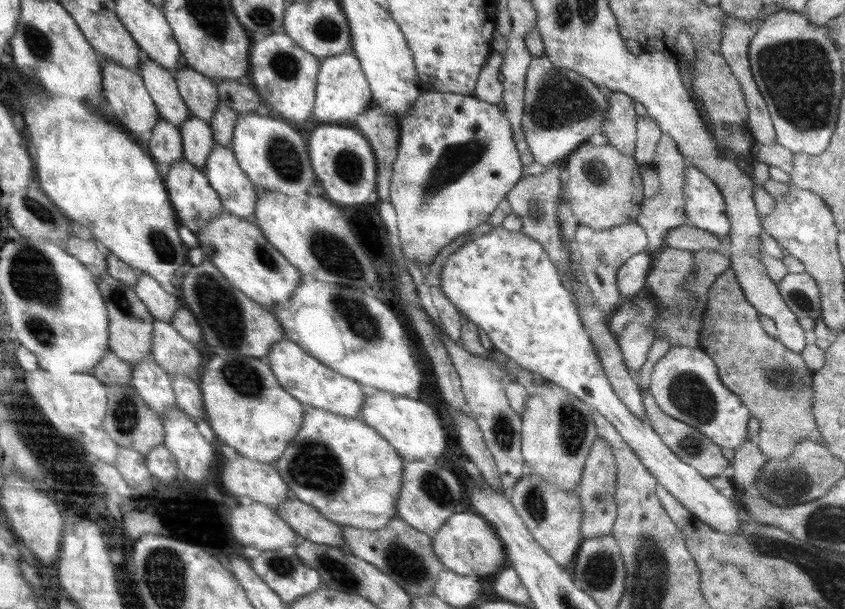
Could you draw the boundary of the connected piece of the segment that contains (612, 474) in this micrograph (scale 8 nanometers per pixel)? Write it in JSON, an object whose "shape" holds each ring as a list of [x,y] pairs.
{"shape":[[[598,438],[591,446],[588,459],[583,466],[578,492],[581,505],[583,506],[581,529],[584,539],[611,534],[611,530],[617,518],[617,504],[615,501],[617,466],[610,450],[611,446],[609,442],[604,442],[604,440]]]}

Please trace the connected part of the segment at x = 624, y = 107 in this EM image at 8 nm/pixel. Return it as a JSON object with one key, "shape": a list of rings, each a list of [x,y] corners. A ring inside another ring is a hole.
{"shape":[[[609,91],[609,109],[603,120],[603,132],[610,145],[626,156],[633,157],[637,139],[637,112],[631,96]]]}

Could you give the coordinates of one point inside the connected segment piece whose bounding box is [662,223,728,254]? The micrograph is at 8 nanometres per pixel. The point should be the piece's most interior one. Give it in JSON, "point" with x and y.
{"point":[685,237]}

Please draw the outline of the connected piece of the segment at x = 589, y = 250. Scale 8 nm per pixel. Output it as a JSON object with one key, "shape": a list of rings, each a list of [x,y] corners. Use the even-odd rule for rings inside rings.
{"shape":[[[636,222],[609,228],[608,230],[594,230],[584,224],[576,229],[571,248],[576,254],[581,276],[592,293],[594,302],[602,313],[611,316],[622,301],[622,294],[616,282],[617,270],[632,256],[648,249],[645,230]]]}

